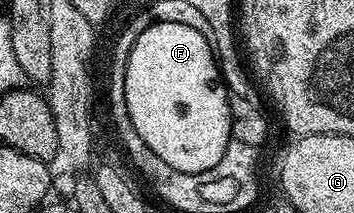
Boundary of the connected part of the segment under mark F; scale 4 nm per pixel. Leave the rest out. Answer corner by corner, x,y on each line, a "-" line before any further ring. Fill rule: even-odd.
175,22
150,25
133,39
128,48
127,69
131,73
150,72
150,80
139,84
134,84
133,75
124,78
124,98
136,134
148,142
153,154
176,170
211,170
224,158
224,150
232,139
230,96
210,49
211,41
191,26

